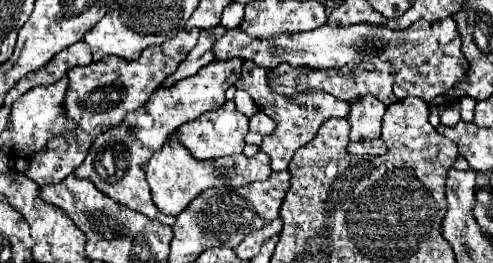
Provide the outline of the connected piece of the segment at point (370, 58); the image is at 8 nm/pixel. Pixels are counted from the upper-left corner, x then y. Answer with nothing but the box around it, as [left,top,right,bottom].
[214,18,468,104]

